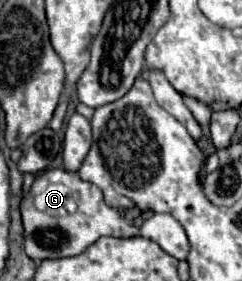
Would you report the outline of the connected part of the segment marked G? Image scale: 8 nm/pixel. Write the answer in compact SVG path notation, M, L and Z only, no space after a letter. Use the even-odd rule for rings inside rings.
M61 168L45 170L35 178L29 194L25 194L21 200L21 216L25 228L25 254L37 264L41 260L77 256L103 236L139 236L139 228L125 222L115 208L105 204L103 194L95 184L83 182L75 172L67 172ZM55 228L59 228L59 232ZM53 240L57 240L55 246Z

